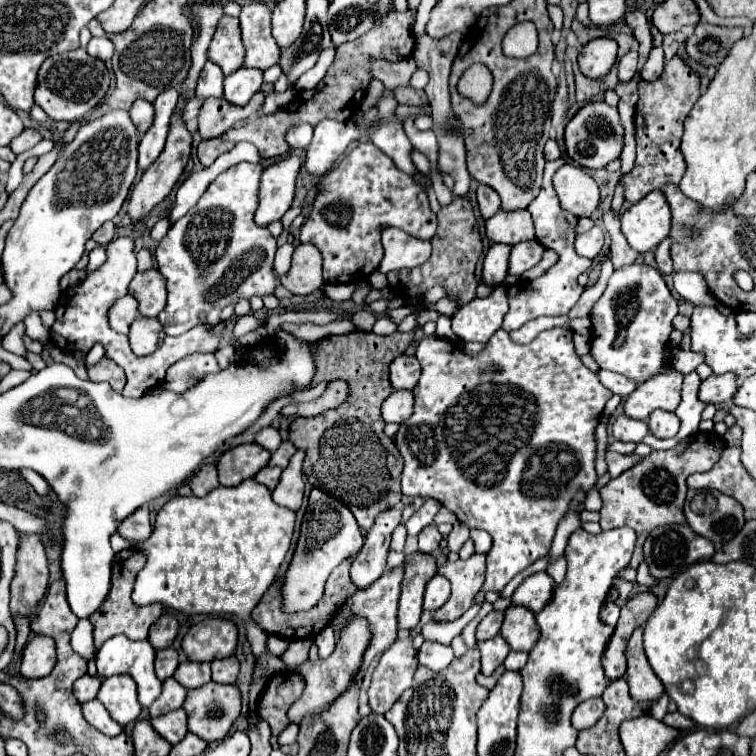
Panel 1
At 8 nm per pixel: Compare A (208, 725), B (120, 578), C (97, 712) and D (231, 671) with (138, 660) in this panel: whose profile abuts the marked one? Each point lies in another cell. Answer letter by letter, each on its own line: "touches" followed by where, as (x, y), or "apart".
A: apart
B: touches (123, 635)
C: apart
D: apart

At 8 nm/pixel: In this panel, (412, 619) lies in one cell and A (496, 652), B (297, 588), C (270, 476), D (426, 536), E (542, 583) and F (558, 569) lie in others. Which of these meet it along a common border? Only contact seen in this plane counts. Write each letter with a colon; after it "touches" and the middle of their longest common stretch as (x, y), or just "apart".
A: apart
B: apart
C: apart
D: touches (426, 552)
E: apart
F: apart

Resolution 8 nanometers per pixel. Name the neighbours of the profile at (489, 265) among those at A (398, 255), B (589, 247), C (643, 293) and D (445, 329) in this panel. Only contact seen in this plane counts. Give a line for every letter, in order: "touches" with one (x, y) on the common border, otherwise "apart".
A: apart
B: apart
C: apart
D: apart

